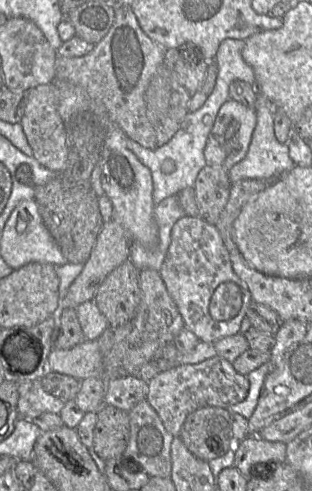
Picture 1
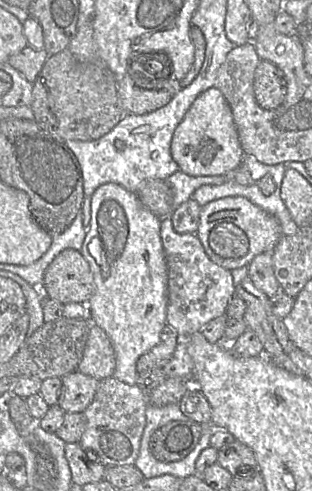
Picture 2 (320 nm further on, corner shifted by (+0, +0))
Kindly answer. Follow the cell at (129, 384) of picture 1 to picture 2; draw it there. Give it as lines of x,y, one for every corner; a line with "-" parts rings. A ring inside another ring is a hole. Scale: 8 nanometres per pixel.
79,371
61,377
58,406
67,412
84,412
94,399
99,380

